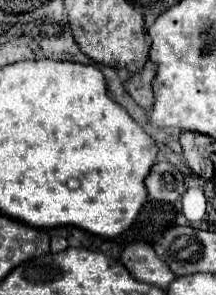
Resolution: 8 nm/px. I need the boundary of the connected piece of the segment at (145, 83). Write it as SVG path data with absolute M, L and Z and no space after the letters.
M147 63L145 69L137 71L137 73L131 73L127 81L123 81L123 87L125 91L131 95L131 99L141 105L143 109L151 107L153 105L153 91L151 91L151 81L153 81L153 75L155 75L155 63Z

